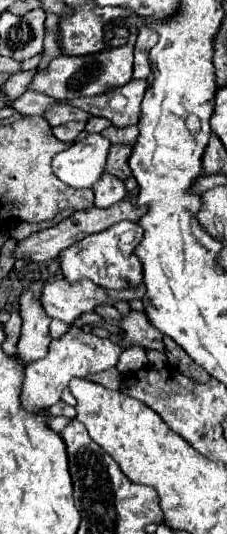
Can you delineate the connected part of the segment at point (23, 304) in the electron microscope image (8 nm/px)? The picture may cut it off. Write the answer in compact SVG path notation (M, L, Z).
M34 282L20 298L20 314L22 314L22 334L18 340L18 356L22 362L30 364L40 360L48 352L50 344L50 318L44 316L44 308L36 304L36 296L44 282Z

